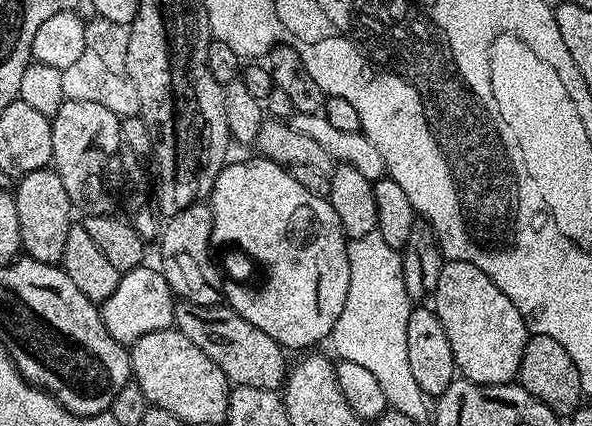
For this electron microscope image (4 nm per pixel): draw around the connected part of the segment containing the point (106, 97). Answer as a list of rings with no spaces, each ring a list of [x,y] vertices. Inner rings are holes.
[[[96,16],[94,20],[86,22],[85,51],[81,51],[81,56],[73,62],[73,67],[63,70],[61,87],[64,98],[69,101],[101,103],[101,107],[109,107],[109,111],[113,111],[120,119],[138,118],[141,113],[141,99],[137,95],[133,79],[129,79],[127,66],[130,28],[100,16]]]

